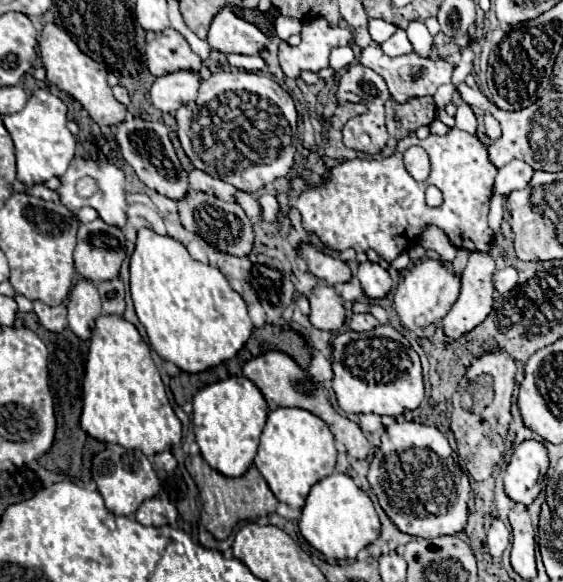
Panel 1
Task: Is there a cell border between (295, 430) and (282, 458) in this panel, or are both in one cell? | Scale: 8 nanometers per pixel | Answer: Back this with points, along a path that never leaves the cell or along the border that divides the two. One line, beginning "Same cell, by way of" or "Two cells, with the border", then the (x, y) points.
Same cell, by way of (295, 444)

